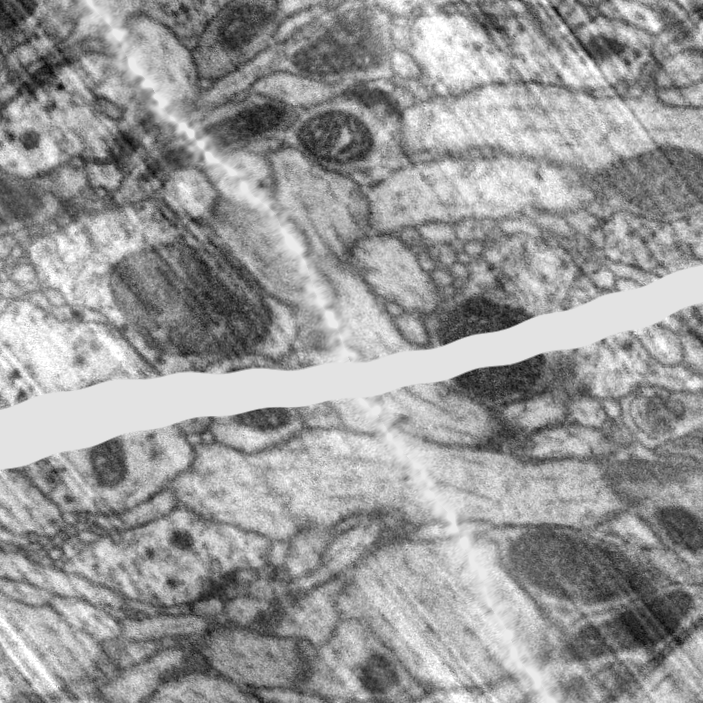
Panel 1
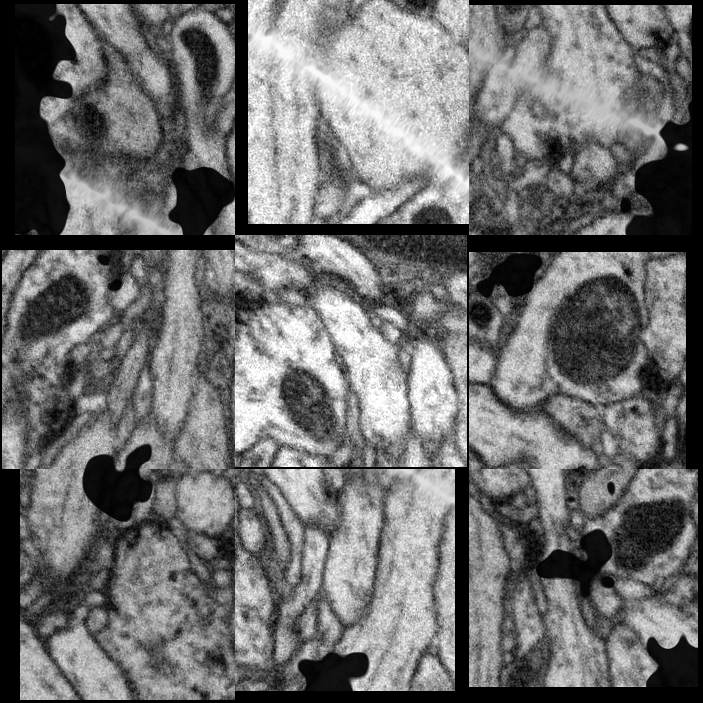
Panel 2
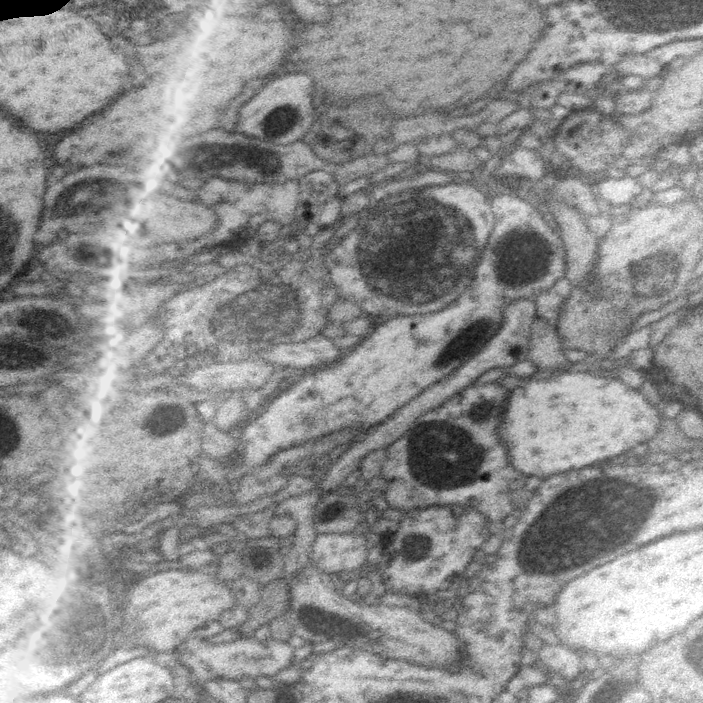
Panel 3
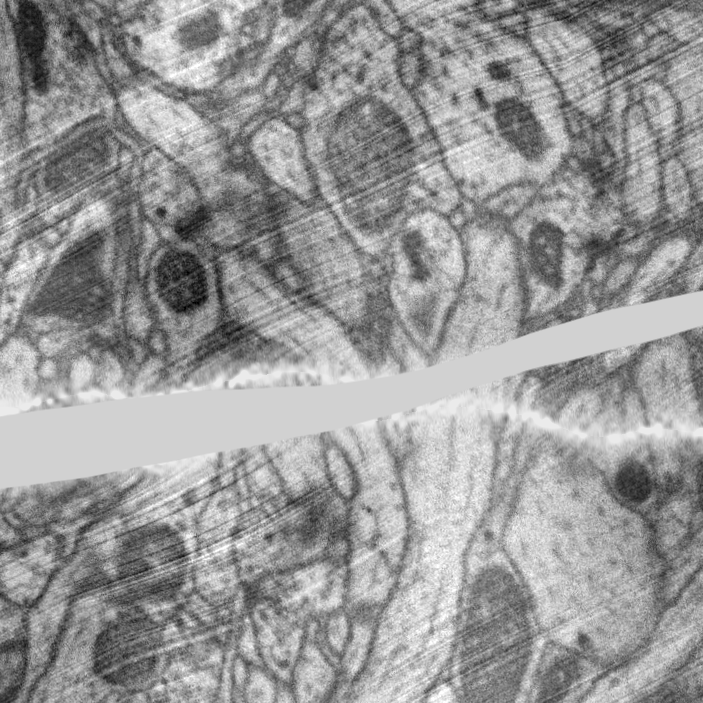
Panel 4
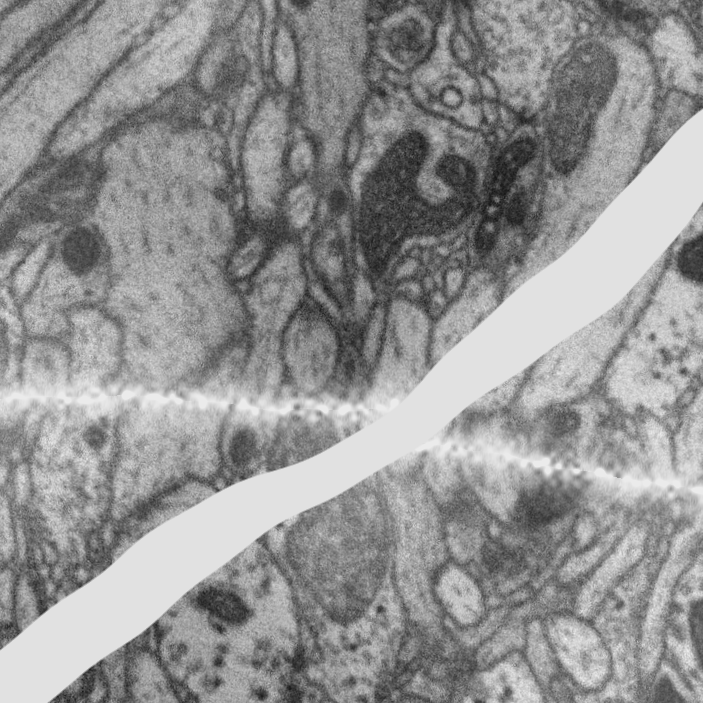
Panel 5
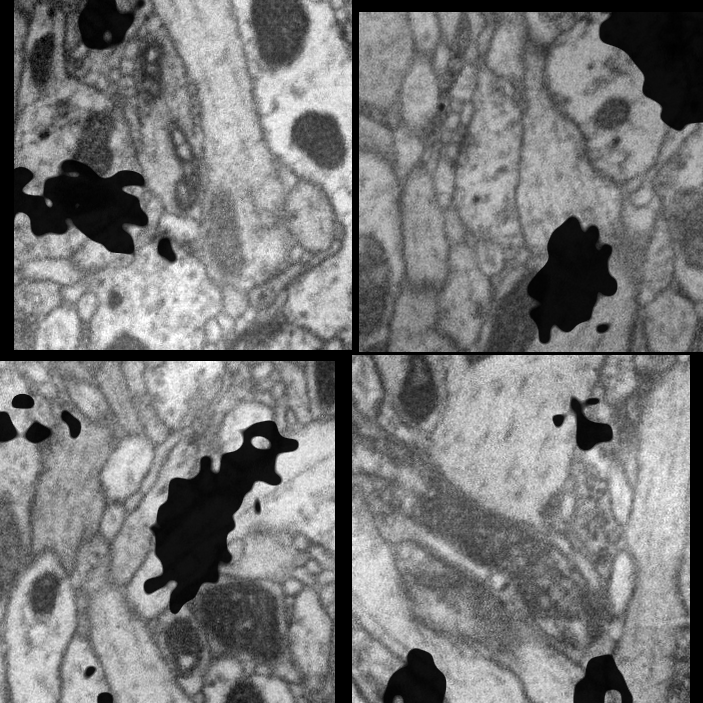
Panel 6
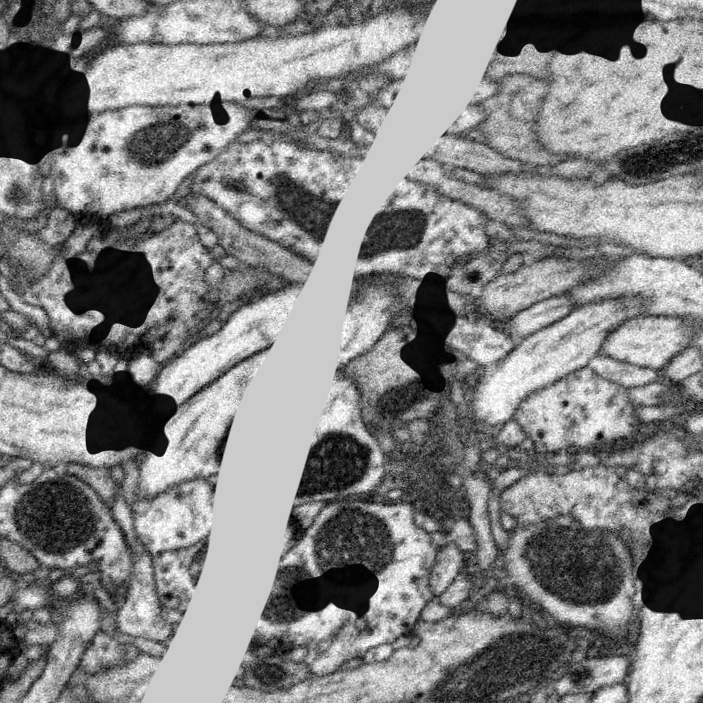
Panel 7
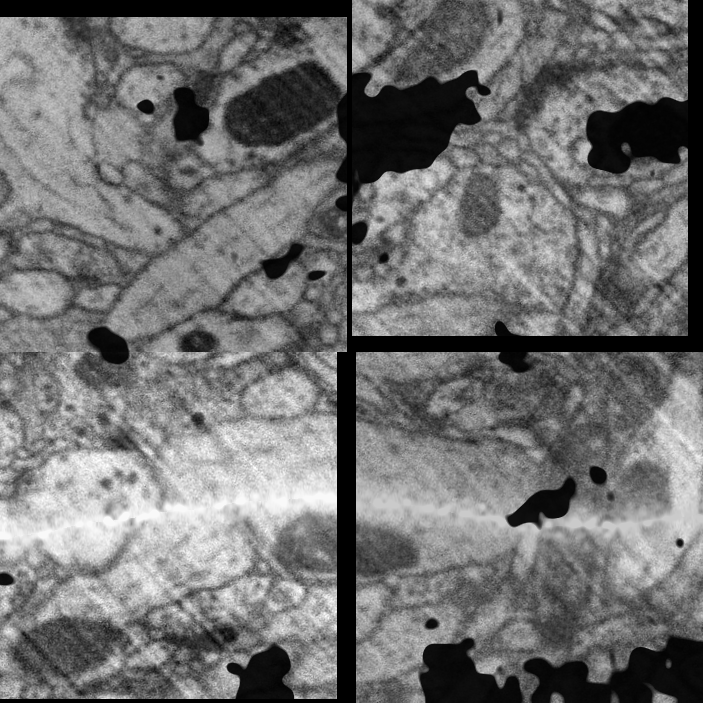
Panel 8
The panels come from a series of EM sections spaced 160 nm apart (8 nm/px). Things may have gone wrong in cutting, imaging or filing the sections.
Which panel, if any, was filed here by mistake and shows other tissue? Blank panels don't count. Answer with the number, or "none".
3

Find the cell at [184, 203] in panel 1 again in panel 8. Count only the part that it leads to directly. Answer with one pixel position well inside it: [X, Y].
[38, 291]

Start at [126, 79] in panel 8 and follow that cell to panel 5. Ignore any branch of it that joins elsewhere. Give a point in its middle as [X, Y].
[694, 440]

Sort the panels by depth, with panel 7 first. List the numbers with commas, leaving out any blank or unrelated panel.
7, 2, 4, 1, 5, 6, 8

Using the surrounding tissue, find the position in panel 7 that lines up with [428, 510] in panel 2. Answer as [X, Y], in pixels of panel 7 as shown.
[547, 262]

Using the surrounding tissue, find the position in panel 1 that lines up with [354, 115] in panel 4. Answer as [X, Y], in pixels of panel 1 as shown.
[146, 285]

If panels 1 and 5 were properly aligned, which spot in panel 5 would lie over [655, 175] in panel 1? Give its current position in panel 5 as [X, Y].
[591, 84]

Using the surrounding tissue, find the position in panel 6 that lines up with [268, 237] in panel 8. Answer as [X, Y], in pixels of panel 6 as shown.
[129, 681]

